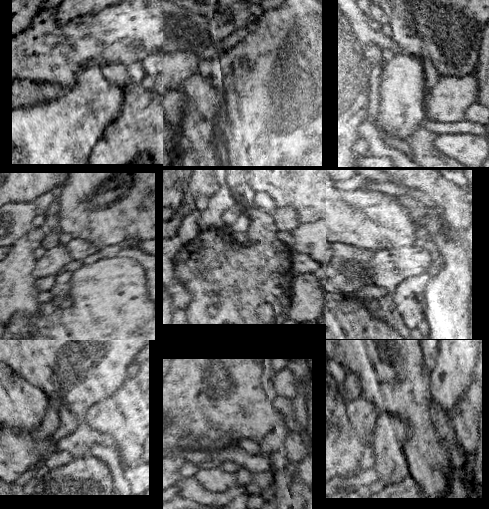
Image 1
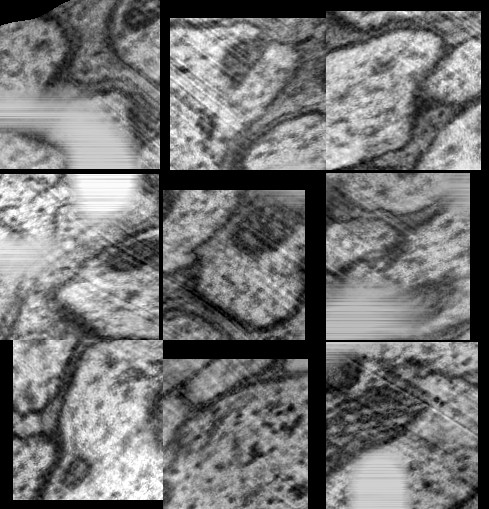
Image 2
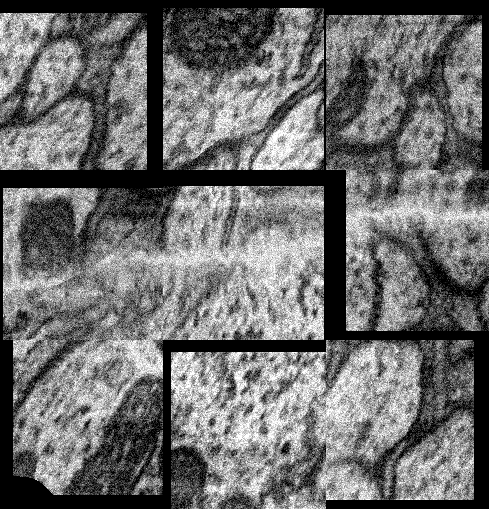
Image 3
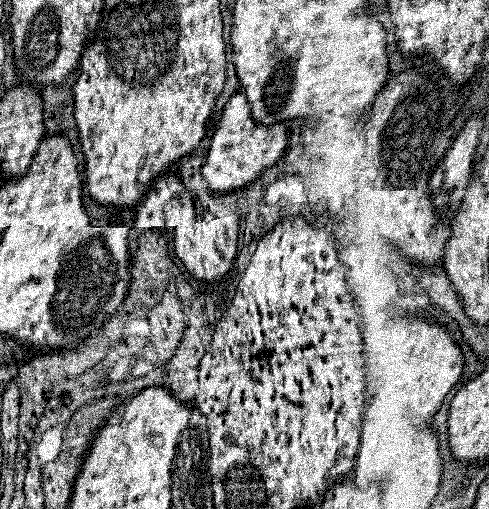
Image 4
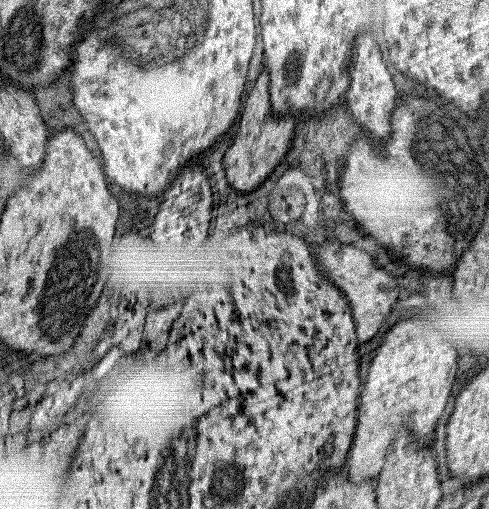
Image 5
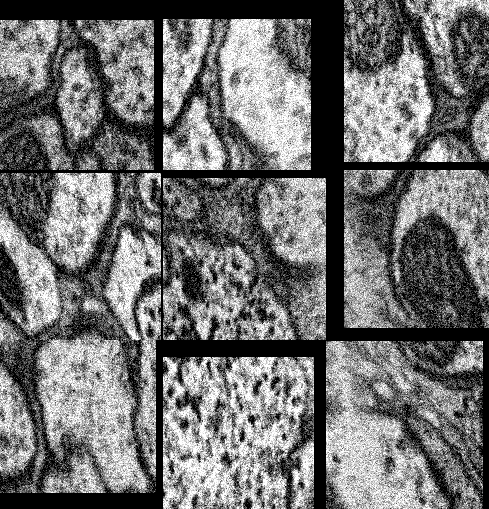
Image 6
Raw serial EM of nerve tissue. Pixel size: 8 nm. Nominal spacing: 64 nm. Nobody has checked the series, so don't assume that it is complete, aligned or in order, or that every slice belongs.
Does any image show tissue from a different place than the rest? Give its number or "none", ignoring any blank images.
1

